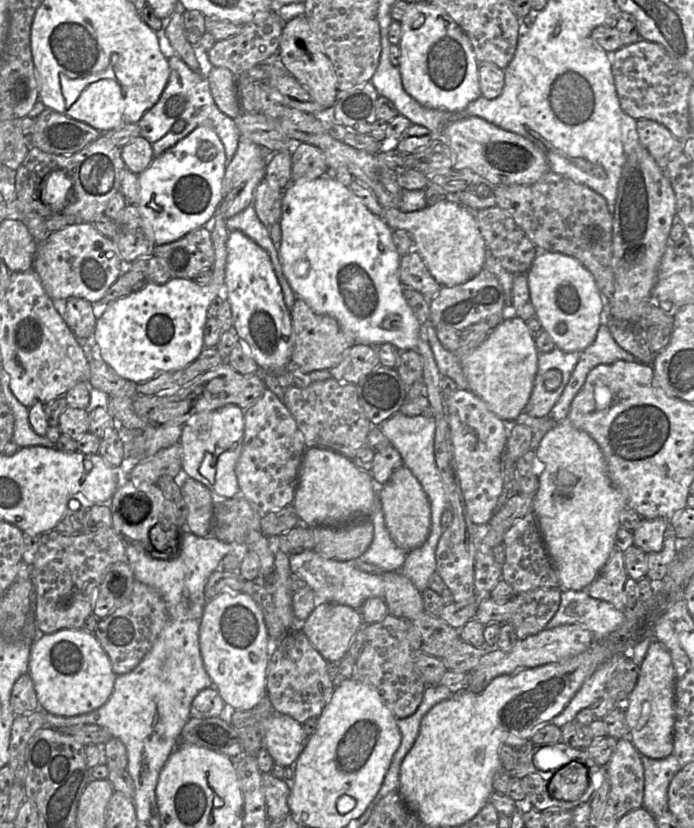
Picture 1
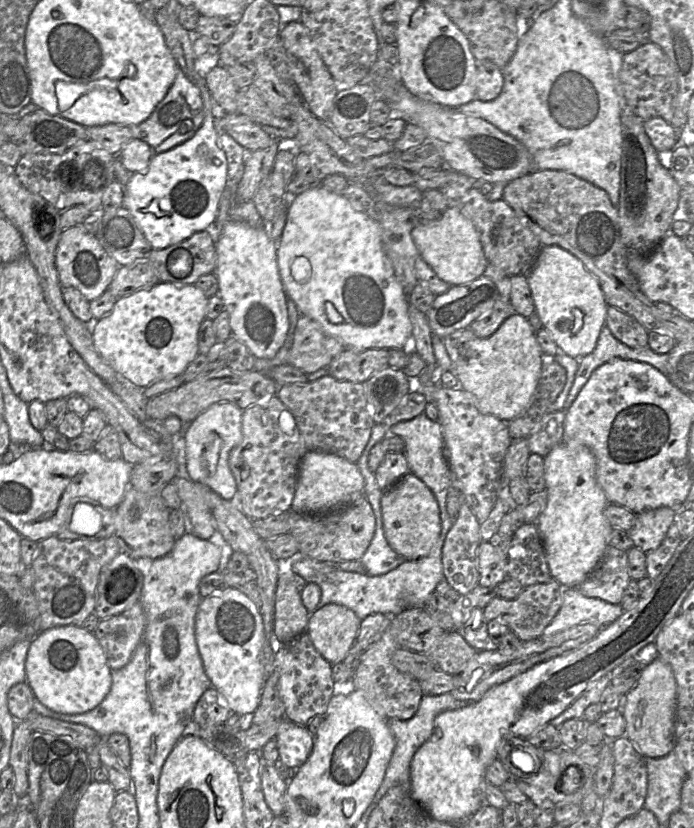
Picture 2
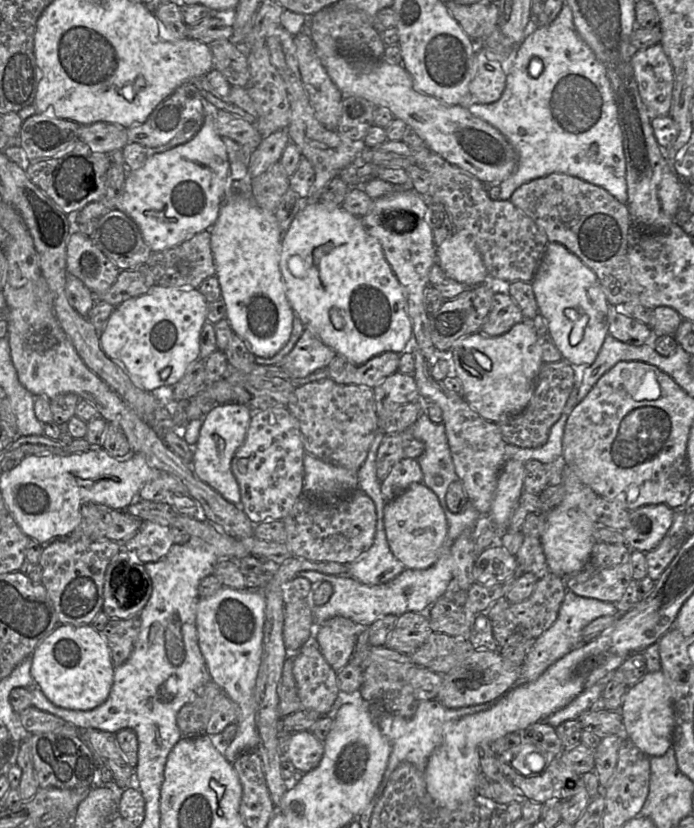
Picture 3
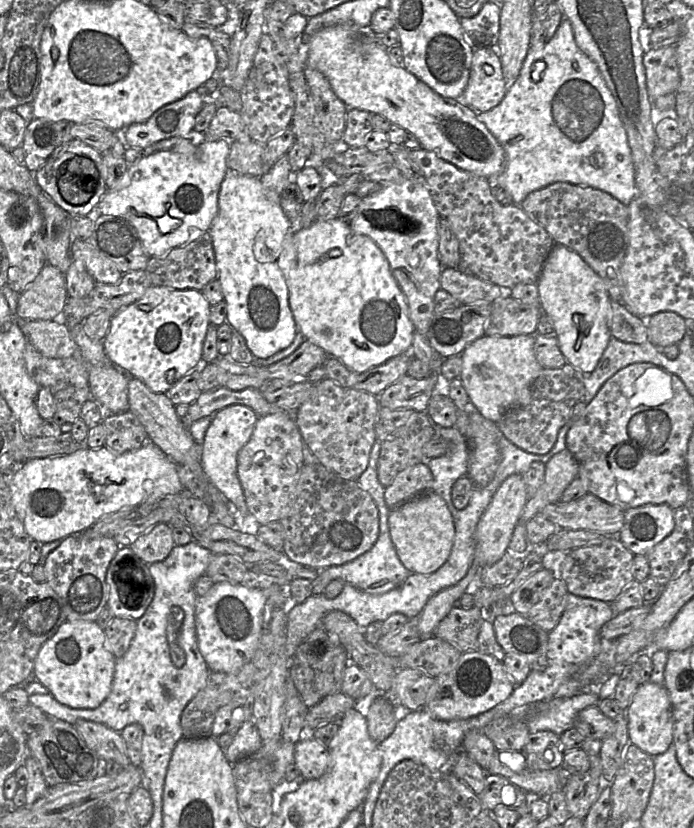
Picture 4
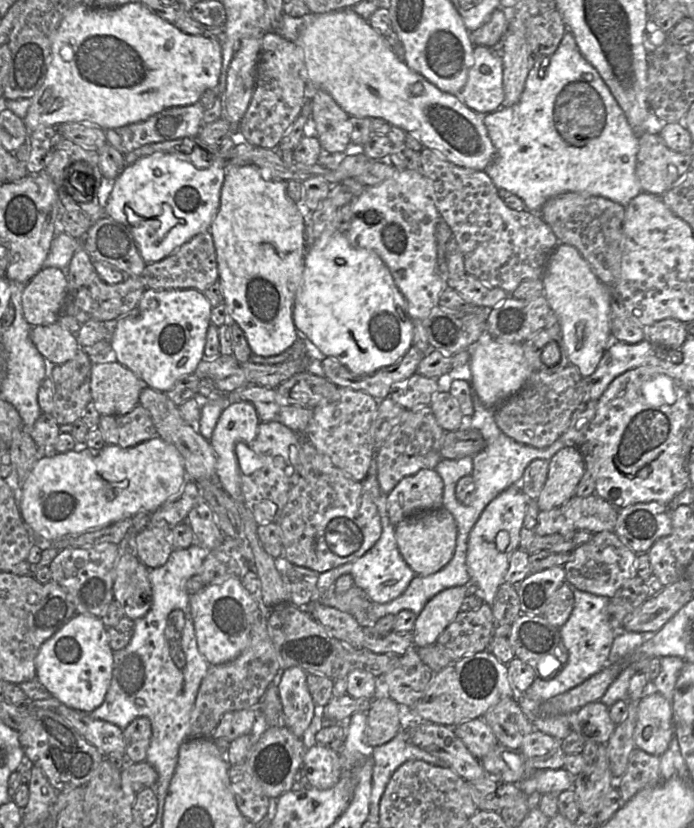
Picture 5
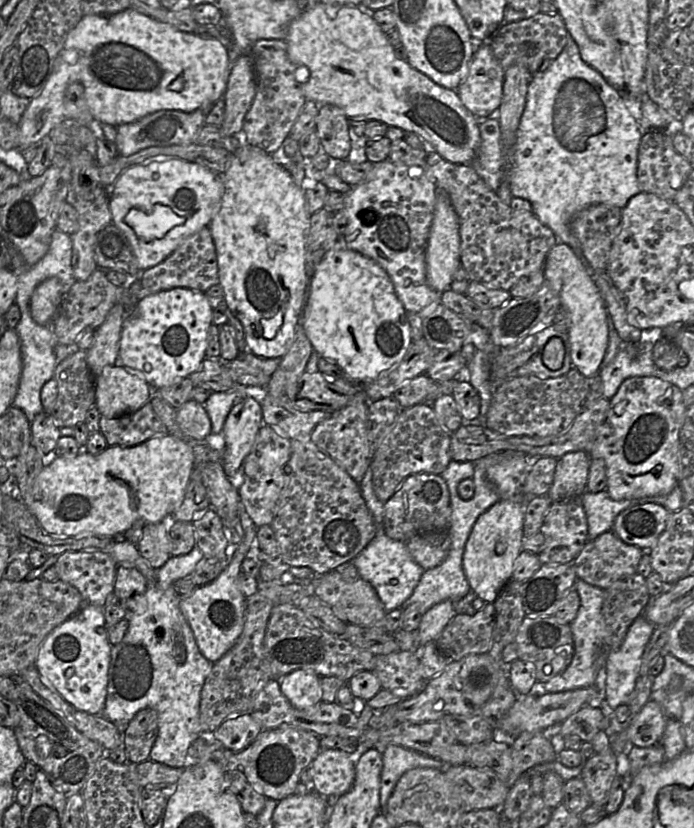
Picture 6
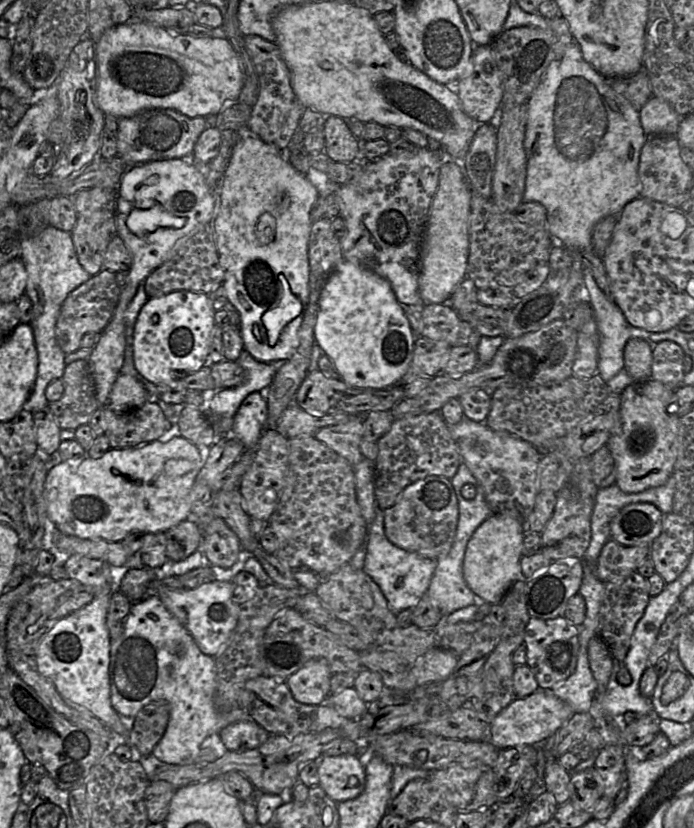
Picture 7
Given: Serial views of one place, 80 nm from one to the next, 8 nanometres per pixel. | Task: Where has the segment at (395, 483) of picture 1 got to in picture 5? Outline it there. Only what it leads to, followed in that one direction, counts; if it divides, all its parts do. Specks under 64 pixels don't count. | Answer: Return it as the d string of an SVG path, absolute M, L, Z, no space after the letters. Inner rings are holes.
M443 506L416 513L395 526L398 549L412 571L417 576L434 574L445 567L456 545L457 527L451 513Z

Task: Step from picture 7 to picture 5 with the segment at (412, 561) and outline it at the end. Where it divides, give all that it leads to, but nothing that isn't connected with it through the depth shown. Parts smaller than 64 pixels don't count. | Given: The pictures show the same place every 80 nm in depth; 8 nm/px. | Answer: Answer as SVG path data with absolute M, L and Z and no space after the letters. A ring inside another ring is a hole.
M378 452L373 453L368 473L360 483L370 500L377 507L381 522L381 536L374 546L360 558L329 571L319 573L315 578L316 596L325 594L331 587L334 588L334 584L340 576L349 574L354 580L354 586L362 589L372 602L385 604L399 597L416 576L403 559L397 546L395 526L390 522L387 509L387 495L380 488L377 479L377 455Z

